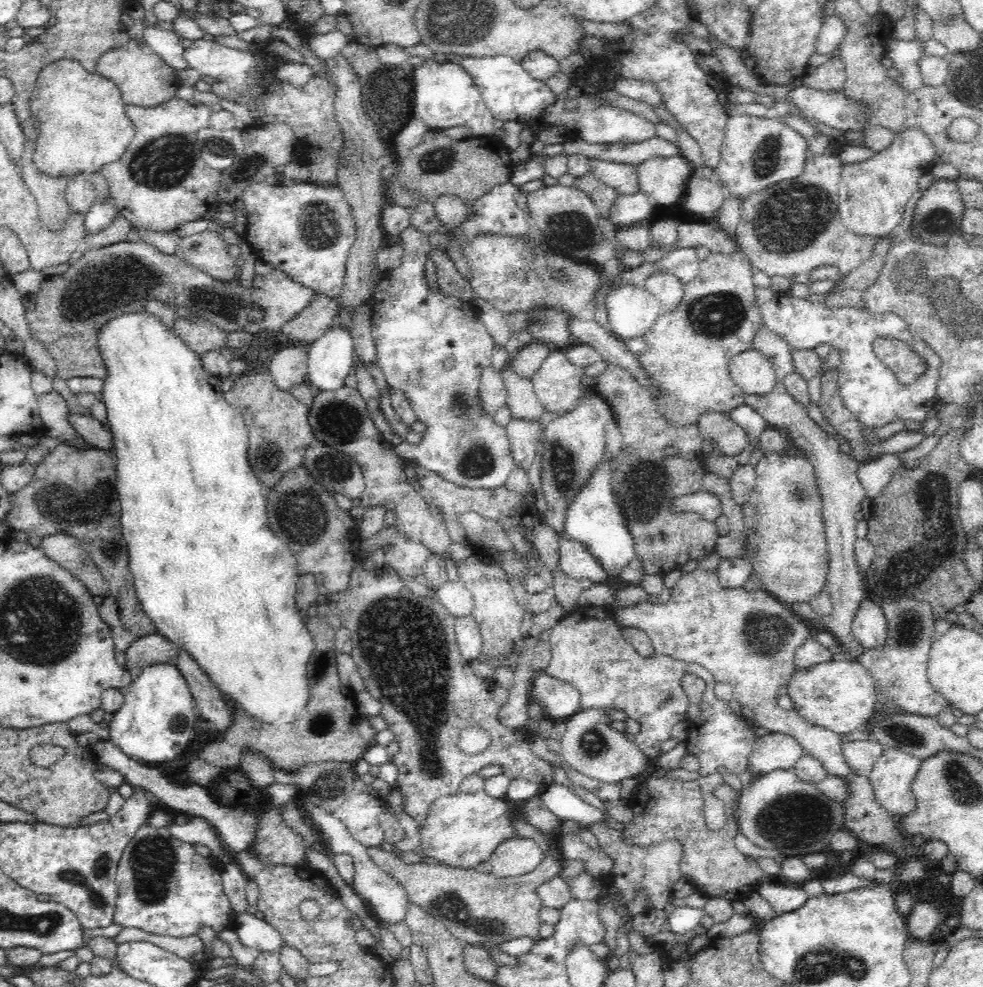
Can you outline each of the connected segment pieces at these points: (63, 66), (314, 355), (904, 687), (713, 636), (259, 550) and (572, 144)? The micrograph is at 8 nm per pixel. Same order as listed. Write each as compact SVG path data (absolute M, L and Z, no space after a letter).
M78 60L48 64L38 76L30 104L32 116L40 120L40 136L32 156L38 170L48 176L90 176L102 166L120 160L136 136L118 84L88 72Z
M330 328L324 338L310 346L308 384L320 392L334 392L346 386L346 380L354 374L356 366L358 360L352 334L340 328Z
M878 596L878 600L882 600L878 606L882 608L882 612L888 620L886 646L866 650L860 658L860 664L864 664L876 680L876 690L878 690L878 698L880 698L880 704L882 704L880 708L888 708L888 710L896 710L896 712L904 712L904 714L912 714L912 716L936 718L950 704L940 692L934 690L934 686L930 684L930 678L928 678L930 648L932 648L932 642L938 638L938 632L936 632L936 620L938 618L932 614L932 606L922 602L922 600L914 600L914 598L888 600L888 598L880 598L880 596Z
M698 568L690 574L682 574L666 606L650 600L618 608L614 618L620 628L630 626L648 632L656 654L706 668L716 682L730 684L734 688L734 698L742 708L756 714L756 724L760 728L768 728L772 734L792 736L806 756L814 756L824 764L830 776L850 776L852 768L842 756L840 734L806 722L796 710L778 706L784 694L782 688L794 672L796 650L810 638L810 628L804 624L804 618L796 616L784 602L768 592L724 588L718 570Z
M150 312L120 316L110 324L106 324L100 332L100 354L108 364L108 376L104 378L104 390L100 394L100 400L106 404L108 410L108 428L112 434L114 456L118 460L116 492L120 494L122 502L122 532L128 544L130 570L134 576L136 594L144 614L152 620L158 634L162 634L166 640L174 644L180 644L182 650L190 652L190 656L194 656L194 660L200 664L206 676L210 676L210 680L218 686L218 690L232 696L234 702L240 708L244 708L250 716L256 716L268 722L270 726L292 724L294 720L298 720L298 714L304 712L310 698L306 668L314 652L314 640L312 634L308 632L308 626L304 626L304 620L298 616L300 610L296 608L296 592L300 580L298 558L290 550L290 546L276 536L276 532L270 526L270 516L268 516L270 488L266 488L252 470L248 458L250 430L246 426L244 416L224 396L228 384L216 376L210 376L204 370L200 354L196 354L186 346L186 342L174 332L170 320L162 320Z
M570 138L564 142L564 154L584 154L588 158L600 158L606 162L616 162L616 164L632 164L638 166L646 162L648 156L670 156L678 154L678 144L668 142L664 138L650 138L646 142L638 144L588 144L584 140Z

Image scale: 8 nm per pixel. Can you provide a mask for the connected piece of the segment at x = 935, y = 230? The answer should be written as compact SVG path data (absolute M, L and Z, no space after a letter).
M934 180L926 192L922 192L914 212L912 212L912 224L910 224L910 234L908 238L916 238L924 244L946 244L952 234L960 232L962 216L966 208L962 204L962 196L958 192L956 182L952 180Z

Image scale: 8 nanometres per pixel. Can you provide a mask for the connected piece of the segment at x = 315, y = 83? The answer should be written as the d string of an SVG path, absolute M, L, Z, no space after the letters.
M314 76L304 90L296 90L284 84L282 96L268 96L268 114L274 114L278 122L290 124L298 144L298 152L292 158L296 164L304 164L308 180L318 186L338 186L338 158L344 146L344 132L336 120L336 92L324 78Z

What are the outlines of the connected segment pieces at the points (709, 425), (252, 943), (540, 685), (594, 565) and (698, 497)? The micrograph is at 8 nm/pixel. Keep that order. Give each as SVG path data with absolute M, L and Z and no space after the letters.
M704 412L694 424L700 428L700 434L706 440L716 442L726 456L736 458L754 444L748 436L748 430L732 422L732 418L724 412Z
M246 912L240 918L236 918L230 928L238 934L244 946L260 952L280 956L286 944L286 940L282 940L282 936L272 926L268 926L264 920L256 920L256 916L248 916Z
M538 674L534 678L530 696L536 704L542 704L542 714L550 720L568 720L570 716L578 714L582 710L580 706L580 692L570 686L568 682L562 682L558 678L552 678L548 674Z
M562 532L558 550L560 550L558 570L566 578L572 578L574 582L588 580L590 584L604 584L608 580L608 574L600 566L600 562L586 550L586 546L582 542L570 540L566 536L566 532Z
M704 488L700 492L696 492L696 494L676 498L672 502L672 508L676 512L696 512L704 520L710 520L710 522L714 522L718 516L724 514L724 508L722 508L722 502L718 500L718 496L704 490Z

